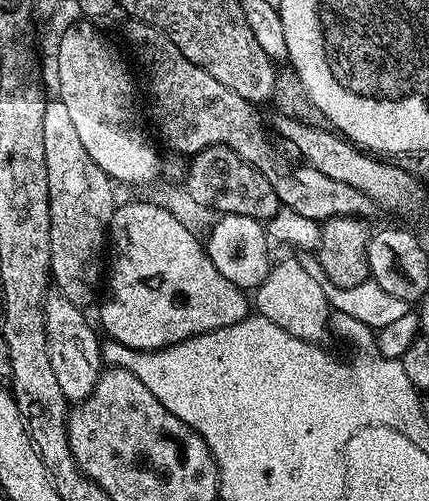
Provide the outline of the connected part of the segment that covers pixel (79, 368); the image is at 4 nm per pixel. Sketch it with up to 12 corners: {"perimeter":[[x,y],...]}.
{"perimeter":[[47,297],[48,360],[70,404],[104,369],[83,307]]}

